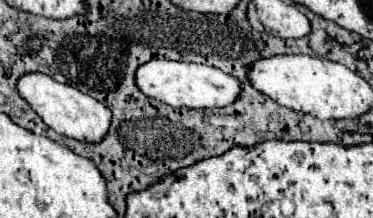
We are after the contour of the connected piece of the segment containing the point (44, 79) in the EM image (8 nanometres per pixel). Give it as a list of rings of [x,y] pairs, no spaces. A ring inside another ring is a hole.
[[[28,73],[20,77],[18,91],[28,101],[28,105],[40,115],[40,119],[60,135],[86,143],[100,143],[100,139],[108,135],[108,127],[112,123],[112,113],[108,111],[108,107],[70,85],[62,85],[42,73]]]

